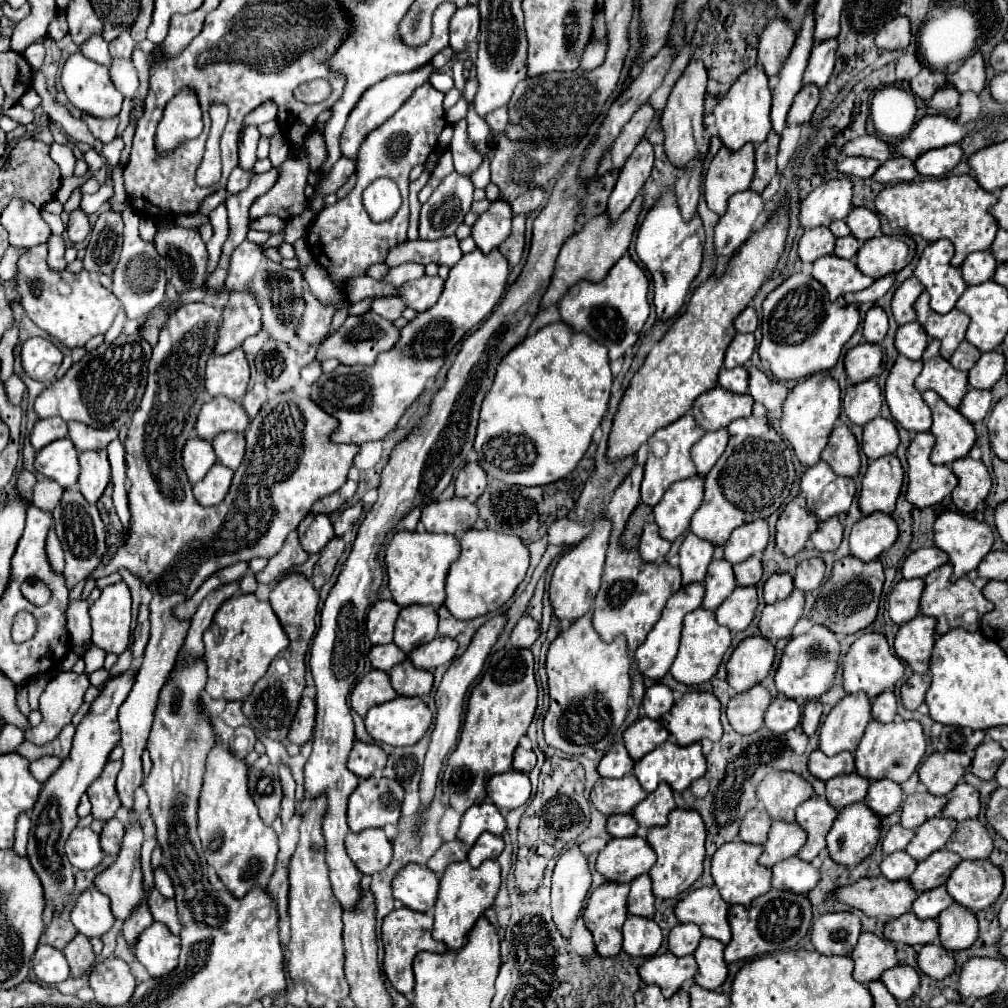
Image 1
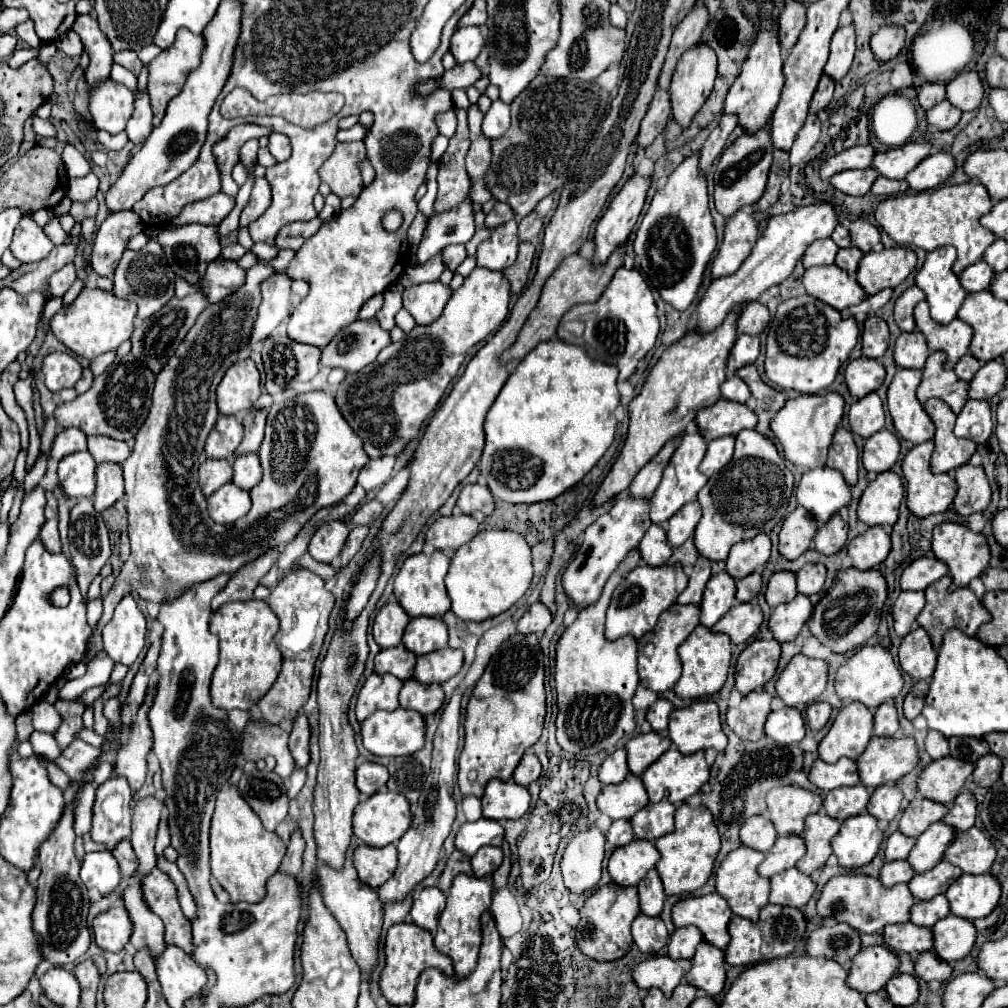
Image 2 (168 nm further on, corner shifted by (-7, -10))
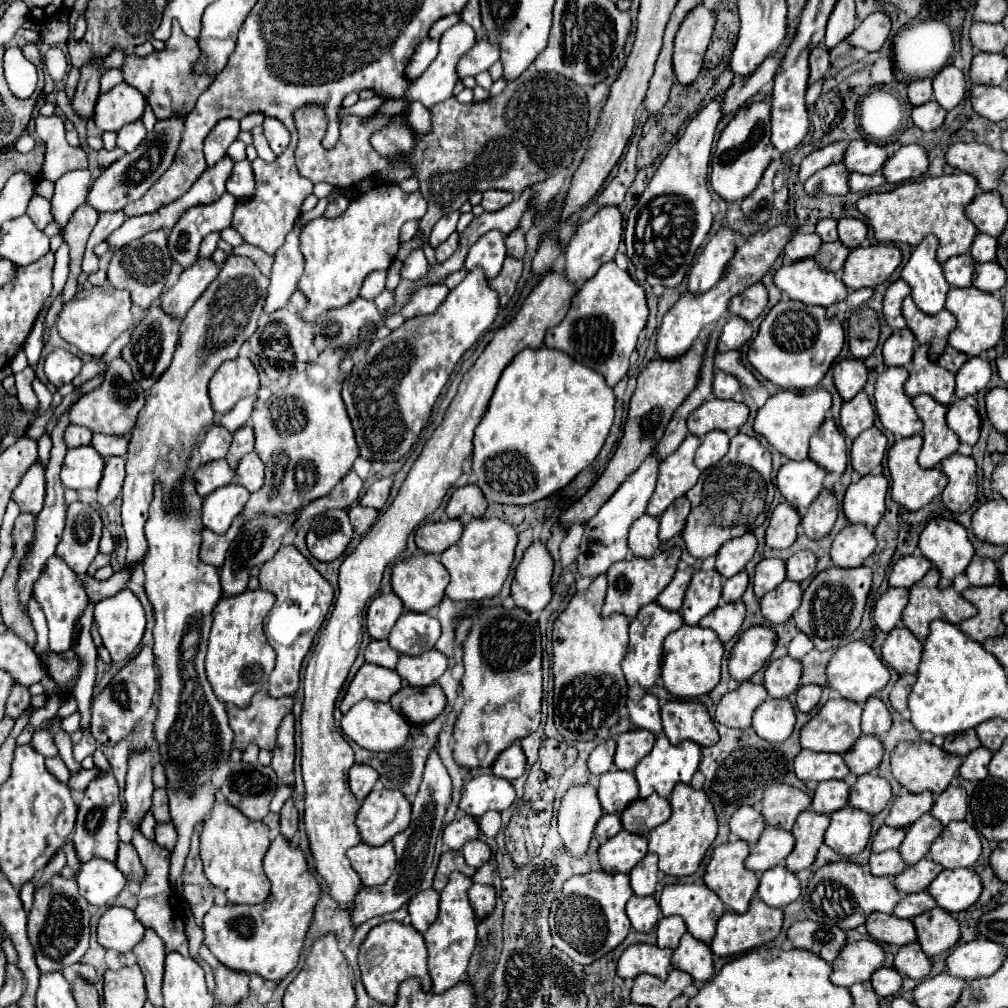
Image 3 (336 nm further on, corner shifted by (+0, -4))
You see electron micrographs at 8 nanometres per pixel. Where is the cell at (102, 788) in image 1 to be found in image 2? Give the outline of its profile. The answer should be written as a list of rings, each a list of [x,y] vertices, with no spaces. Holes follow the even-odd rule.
[[[113,776],[97,788],[97,800],[93,806],[93,828],[91,838],[99,844],[105,844],[107,850],[113,850],[123,838],[131,836],[131,790],[125,778]]]

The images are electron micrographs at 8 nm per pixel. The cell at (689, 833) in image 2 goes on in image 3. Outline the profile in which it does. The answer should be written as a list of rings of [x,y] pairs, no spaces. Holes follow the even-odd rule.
[[[690,784],[674,786],[674,792],[670,794],[670,806],[670,820],[666,820],[666,824],[660,824],[658,828],[654,828],[654,832],[648,834],[648,850],[660,856],[658,866],[664,874],[688,876],[698,870],[706,850],[716,838],[716,814],[706,792],[694,790]]]

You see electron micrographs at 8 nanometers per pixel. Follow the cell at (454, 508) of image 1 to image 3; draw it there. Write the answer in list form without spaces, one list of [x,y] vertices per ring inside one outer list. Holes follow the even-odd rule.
[[[446,520],[446,522],[434,522],[424,524],[416,530],[416,546],[426,554],[442,554],[446,548],[458,542],[462,534],[462,522],[460,520]]]

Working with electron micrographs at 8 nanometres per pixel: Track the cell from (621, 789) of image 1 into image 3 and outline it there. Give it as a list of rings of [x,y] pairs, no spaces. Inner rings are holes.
[[[616,768],[604,772],[598,780],[598,798],[604,812],[622,814],[622,810],[638,798],[638,784],[634,774]]]

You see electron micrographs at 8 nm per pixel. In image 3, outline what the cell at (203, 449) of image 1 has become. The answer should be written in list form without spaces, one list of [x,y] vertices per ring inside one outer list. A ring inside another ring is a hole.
[[[214,460],[210,464],[200,466],[194,472],[194,480],[196,480],[196,490],[200,496],[208,496],[210,492],[214,492],[220,486],[230,484],[234,478],[234,472],[230,470],[226,460]]]

